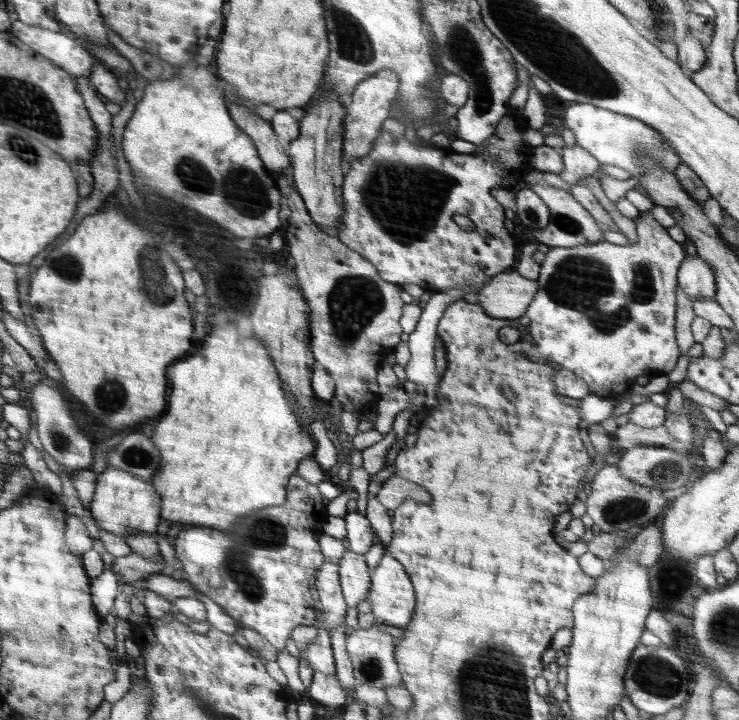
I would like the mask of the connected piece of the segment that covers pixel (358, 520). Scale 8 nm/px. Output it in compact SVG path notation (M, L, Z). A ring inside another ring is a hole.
M358 510L345 511L343 519L347 530L345 536L347 550L359 555L368 552L374 544L376 534L366 515L362 515Z

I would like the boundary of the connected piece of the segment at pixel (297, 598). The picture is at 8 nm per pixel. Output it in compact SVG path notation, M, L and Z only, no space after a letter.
M296 472L289 479L288 499L280 506L259 508L258 512L250 513L228 536L212 528L185 526L173 546L176 558L183 564L185 579L219 604L240 627L256 630L278 651L286 646L296 626L314 625L316 620L316 600L310 594L310 584L314 582L316 570L324 563L324 553L320 552L321 546L318 546L314 530L322 530L329 517L329 509L320 500L322 496L316 484L306 482Z

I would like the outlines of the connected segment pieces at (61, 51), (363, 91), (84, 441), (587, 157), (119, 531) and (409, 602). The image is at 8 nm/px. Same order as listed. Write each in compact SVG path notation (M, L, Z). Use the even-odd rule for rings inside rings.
M14 22L12 31L24 44L54 61L74 76L89 76L93 64L99 62L80 41L65 34L40 27Z
M392 69L378 71L355 88L346 105L345 118L345 159L349 162L362 159L372 151L372 142L380 135L382 122L390 116L392 102L400 90L401 80Z
M40 382L24 393L32 413L35 414L35 429L42 442L42 448L60 465L63 464L72 469L90 469L94 460L95 445L88 440L76 421L72 419L71 411L66 401L62 399L58 388L52 388Z
M565 146L560 150L564 168L559 177L568 184L576 184L588 175L597 174L601 164L581 146Z
M108 465L108 468L99 474L89 511L99 529L125 538L127 534L135 532L155 536L161 521L161 508L161 494L158 494L150 480L142 480L130 472Z
M385 552L378 566L373 568L370 600L372 614L382 618L383 623L405 627L414 612L414 588L410 584L404 565Z

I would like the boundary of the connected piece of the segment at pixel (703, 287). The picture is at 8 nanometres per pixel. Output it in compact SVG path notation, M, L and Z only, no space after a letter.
M698 254L687 257L681 264L680 274L677 277L678 284L683 293L687 294L692 301L698 298L714 298L716 294L716 277L710 264L702 260Z

